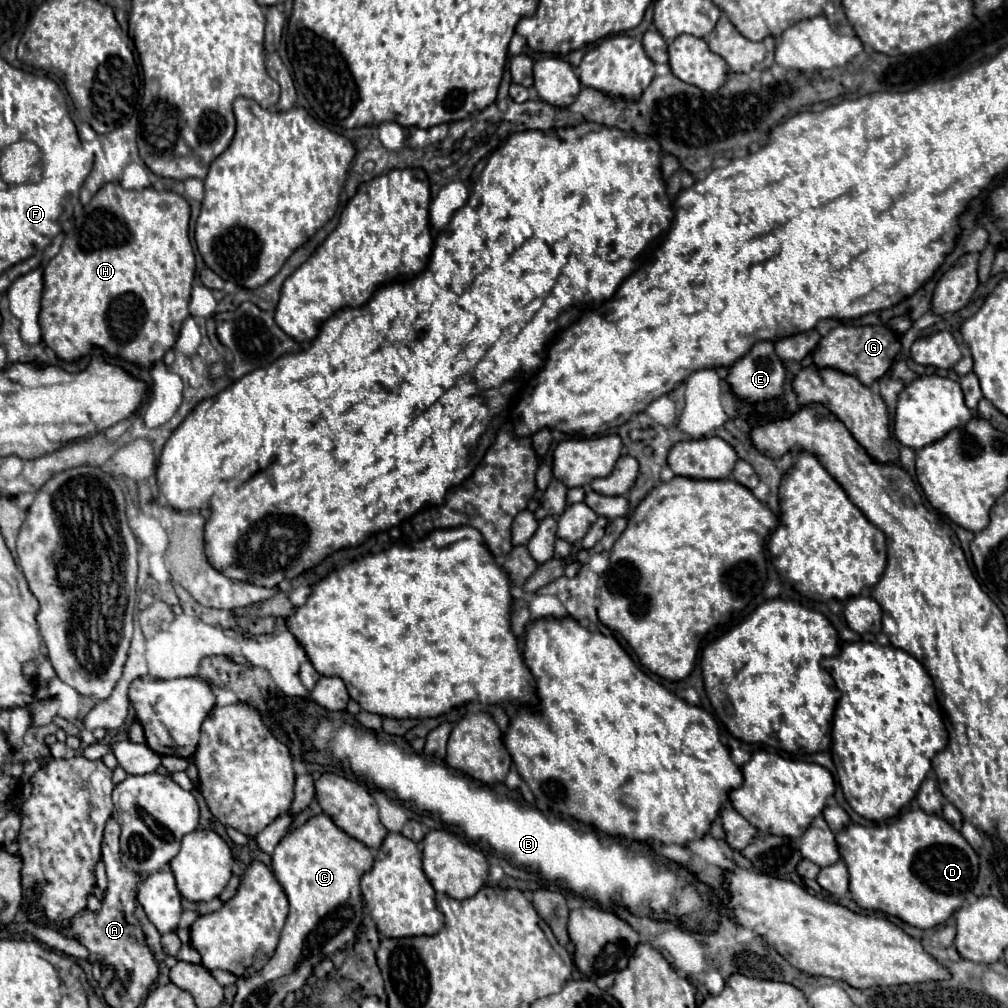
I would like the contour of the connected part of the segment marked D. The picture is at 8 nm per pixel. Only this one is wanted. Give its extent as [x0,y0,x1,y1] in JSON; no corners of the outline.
[836,810,980,928]

